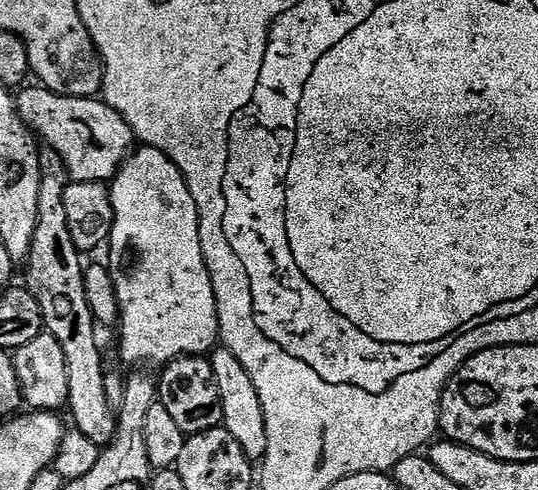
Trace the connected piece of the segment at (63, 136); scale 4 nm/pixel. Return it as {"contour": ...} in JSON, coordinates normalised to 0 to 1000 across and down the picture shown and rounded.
{"contour":[[[76,173],[56,176],[43,176],[32,188],[33,231],[65,278],[112,320],[123,339],[123,357],[139,373],[197,373],[210,367],[253,292],[230,239],[223,239],[216,222],[182,198],[151,202],[106,194]]]}

